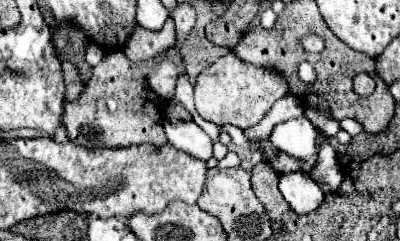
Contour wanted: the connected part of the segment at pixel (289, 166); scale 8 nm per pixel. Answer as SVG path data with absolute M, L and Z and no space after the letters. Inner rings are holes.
M281 153L279 157L275 157L275 159L271 161L271 165L273 165L273 169L279 171L279 173L293 173L293 171L299 171L299 167L301 167L301 163L299 163L295 157L289 157L289 155L285 155L285 153Z

